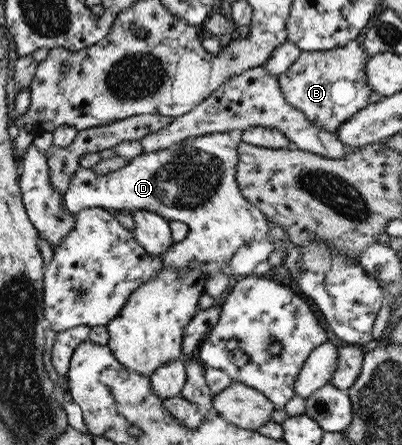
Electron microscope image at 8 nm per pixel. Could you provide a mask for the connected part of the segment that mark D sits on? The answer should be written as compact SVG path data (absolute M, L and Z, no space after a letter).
M213 132L186 138L170 147L142 152L124 167L100 175L93 169L78 167L72 171L62 205L68 213L86 208L107 211L144 209L154 212L168 222L182 222L187 227L183 243L175 243L162 254L161 264L173 269L196 269L211 275L220 271L224 262L242 244L252 240L268 240L274 249L285 252L282 267L297 281L302 270L298 247L288 240L274 243L268 236L267 219L260 210L240 194L235 180L238 163L236 139L228 132Z

